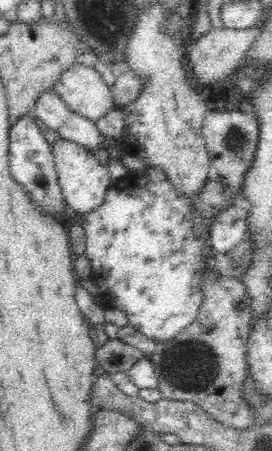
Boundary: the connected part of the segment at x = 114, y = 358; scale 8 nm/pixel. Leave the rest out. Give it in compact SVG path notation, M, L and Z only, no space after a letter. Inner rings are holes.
M109 338L103 345L95 350L96 362L103 367L106 373L117 373L123 371L128 373L134 365L147 357L136 347L129 345L119 338Z

